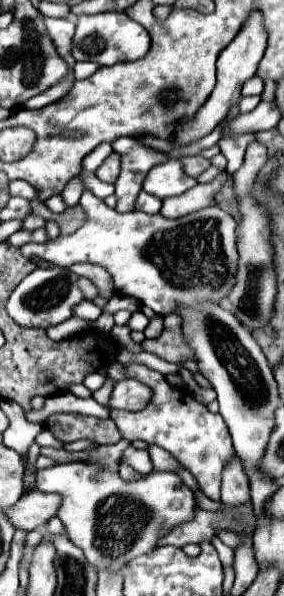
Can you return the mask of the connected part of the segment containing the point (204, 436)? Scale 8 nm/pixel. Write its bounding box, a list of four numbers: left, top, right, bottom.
[111,363,235,501]

